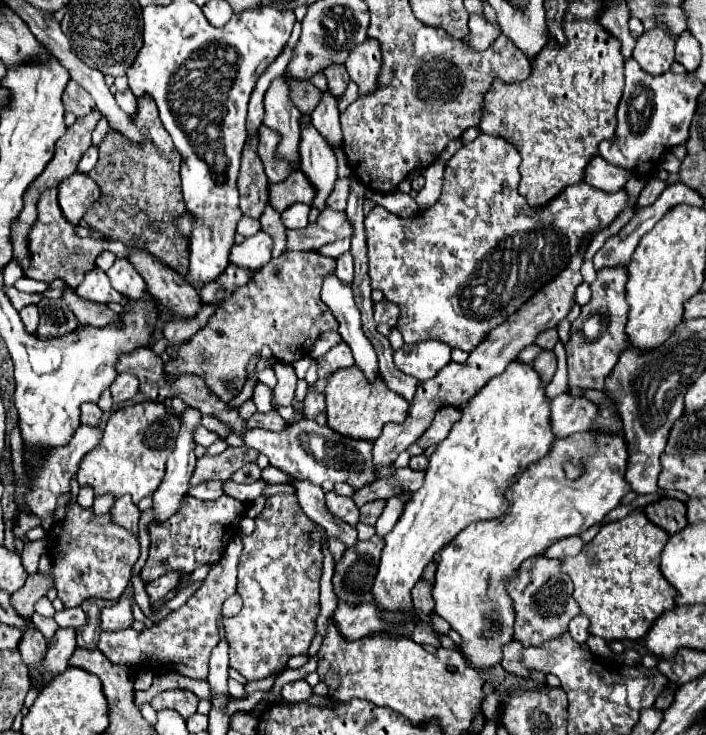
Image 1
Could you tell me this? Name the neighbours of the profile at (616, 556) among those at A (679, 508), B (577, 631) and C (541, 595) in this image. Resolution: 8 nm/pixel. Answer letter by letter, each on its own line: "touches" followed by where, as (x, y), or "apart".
A: touches (653, 522)
B: touches (588, 622)
C: touches (572, 586)

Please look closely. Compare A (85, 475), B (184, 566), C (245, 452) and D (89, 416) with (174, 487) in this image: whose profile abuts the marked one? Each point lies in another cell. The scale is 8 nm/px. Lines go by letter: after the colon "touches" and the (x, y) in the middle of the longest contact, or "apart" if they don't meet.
A: touches (167, 458)
B: touches (173, 515)
C: touches (193, 471)
D: apart

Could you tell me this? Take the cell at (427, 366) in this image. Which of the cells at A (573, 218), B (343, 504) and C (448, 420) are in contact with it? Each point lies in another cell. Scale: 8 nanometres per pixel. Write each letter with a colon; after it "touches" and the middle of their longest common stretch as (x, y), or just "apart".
A: touches (428, 340)
B: apart
C: apart

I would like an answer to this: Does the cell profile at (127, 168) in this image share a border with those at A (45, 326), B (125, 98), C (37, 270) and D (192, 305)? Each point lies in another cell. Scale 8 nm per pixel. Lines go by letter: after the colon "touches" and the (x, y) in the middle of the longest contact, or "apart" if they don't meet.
A: apart
B: touches (136, 108)
C: touches (117, 240)
D: touches (159, 258)

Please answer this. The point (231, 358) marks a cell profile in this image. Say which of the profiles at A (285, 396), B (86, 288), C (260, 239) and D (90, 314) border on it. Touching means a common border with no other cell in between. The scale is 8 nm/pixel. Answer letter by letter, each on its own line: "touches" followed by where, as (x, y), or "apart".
A: touches (284, 361)
B: apart
C: touches (263, 265)
D: apart

